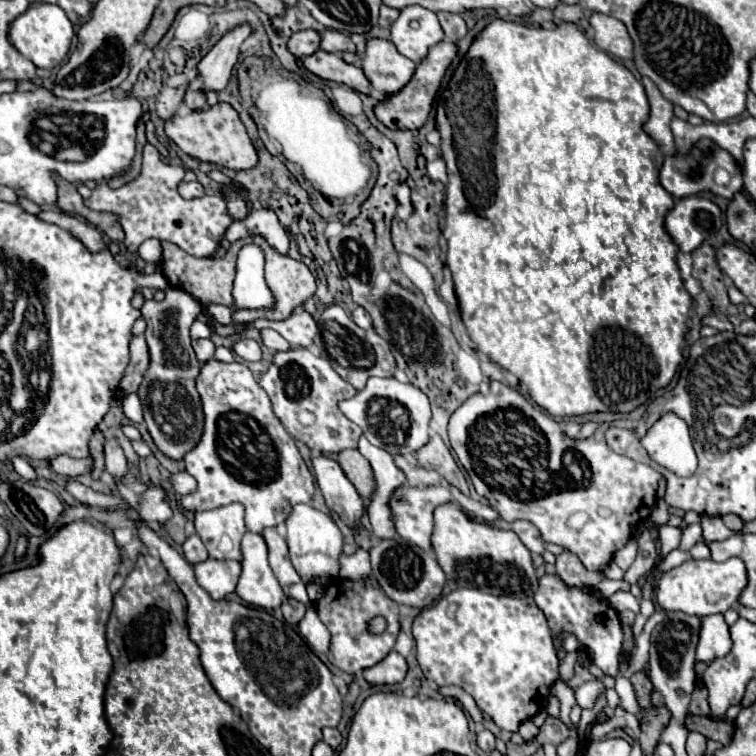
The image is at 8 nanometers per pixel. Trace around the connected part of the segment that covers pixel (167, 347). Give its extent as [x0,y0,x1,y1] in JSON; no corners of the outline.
[138,289,204,461]

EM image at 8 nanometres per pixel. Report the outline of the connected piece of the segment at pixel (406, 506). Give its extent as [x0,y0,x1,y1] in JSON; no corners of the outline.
[390,487,452,551]

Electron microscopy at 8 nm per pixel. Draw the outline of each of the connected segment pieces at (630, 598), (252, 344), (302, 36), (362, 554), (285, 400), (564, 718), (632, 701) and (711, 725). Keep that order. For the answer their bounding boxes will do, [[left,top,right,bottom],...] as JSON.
[[608,593,640,613],[234,339,262,361],[288,29,320,57],[340,551,372,581],[258,349,362,455],[552,681,576,729],[614,677,640,715],[684,715,732,745]]

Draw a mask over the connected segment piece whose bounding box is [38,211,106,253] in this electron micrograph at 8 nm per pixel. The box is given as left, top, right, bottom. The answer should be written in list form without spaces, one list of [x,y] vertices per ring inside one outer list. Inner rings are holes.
[[[42,211],[38,217],[48,221],[48,223],[54,223],[54,225],[58,225],[62,229],[66,229],[76,239],[80,239],[84,243],[84,247],[88,247],[88,251],[92,251],[92,253],[106,249],[102,233],[94,225],[84,221],[82,217],[68,215],[68,213],[62,213],[62,211]]]

